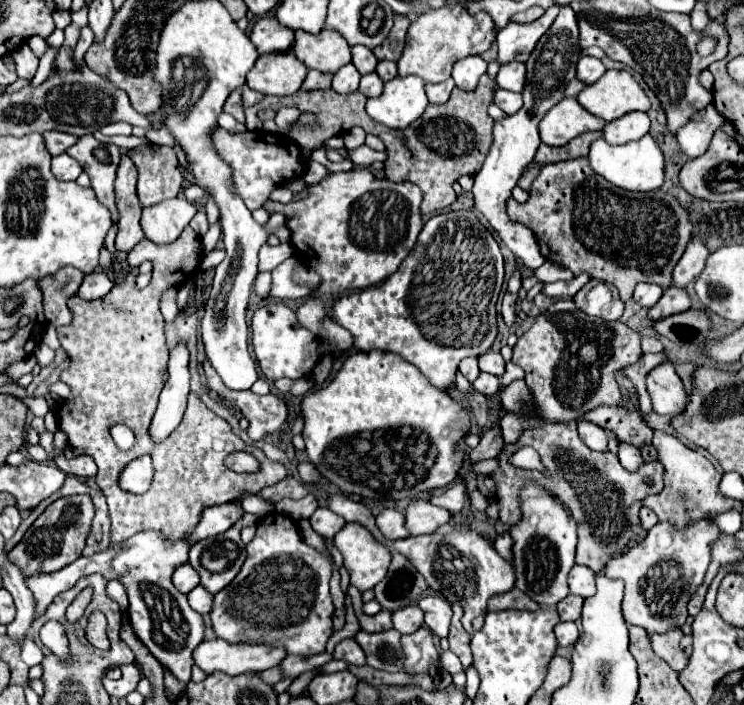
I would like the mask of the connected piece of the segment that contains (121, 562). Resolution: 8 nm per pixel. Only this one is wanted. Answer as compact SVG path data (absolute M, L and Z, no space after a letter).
M142 531L126 539L124 543L110 545L106 551L94 553L90 557L80 557L74 563L54 573L34 573L30 577L24 577L26 585L30 587L36 599L36 617L44 615L52 599L60 591L74 587L82 575L102 573L108 581L122 579L130 599L128 613L130 613L134 633L150 649L150 653L162 663L162 667L168 673L172 673L172 677L176 677L182 683L188 683L190 669L194 665L192 653L198 647L198 643L202 643L204 639L204 621L202 621L202 615L194 613L194 609L188 605L186 595L174 589L172 573L178 565L188 563L190 545L192 543L188 541L188 535L180 537L178 541L170 541L158 531Z

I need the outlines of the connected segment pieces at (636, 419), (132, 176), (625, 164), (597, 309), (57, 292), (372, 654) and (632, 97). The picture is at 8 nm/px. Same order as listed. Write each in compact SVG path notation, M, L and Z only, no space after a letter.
M600 405L598 409L586 413L584 419L604 429L612 429L620 437L620 441L630 443L634 447L652 443L652 429L642 421L638 411L630 411L616 405Z
M122 157L122 163L118 167L116 205L120 211L116 249L128 253L144 237L144 231L140 227L142 207L136 197L136 165L128 157Z
M650 135L624 145L610 145L604 139L598 139L592 143L588 159L598 175L626 191L654 191L664 183L664 155Z
M590 279L574 297L580 311L592 317L600 317L606 321L618 321L624 313L624 303L620 301L618 289L614 287L614 295L604 281Z
M74 267L60 269L58 273L40 279L40 289L44 293L44 311L50 319L48 321L50 325L60 327L72 321L72 313L66 301L78 293L78 287L82 285L82 281L84 281L84 273Z
M388 629L380 633L358 631L356 641L364 649L370 667L382 671L404 669L404 653L400 657L400 633L396 629Z
M624 69L606 71L596 83L586 85L576 99L584 109L604 121L614 121L630 111L650 109L648 95Z

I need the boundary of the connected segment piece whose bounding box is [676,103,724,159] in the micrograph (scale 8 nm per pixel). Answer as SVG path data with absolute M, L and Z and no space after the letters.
M710 103L700 121L690 119L686 125L682 125L678 129L676 137L678 137L682 151L690 159L700 157L708 149L712 135L722 127L722 123L724 123L724 117L714 109L714 103Z

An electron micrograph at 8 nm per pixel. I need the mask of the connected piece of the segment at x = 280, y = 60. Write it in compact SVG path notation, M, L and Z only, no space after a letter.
M292 51L268 53L258 57L246 77L246 83L250 89L264 95L290 95L302 87L306 73L306 65L302 65Z

